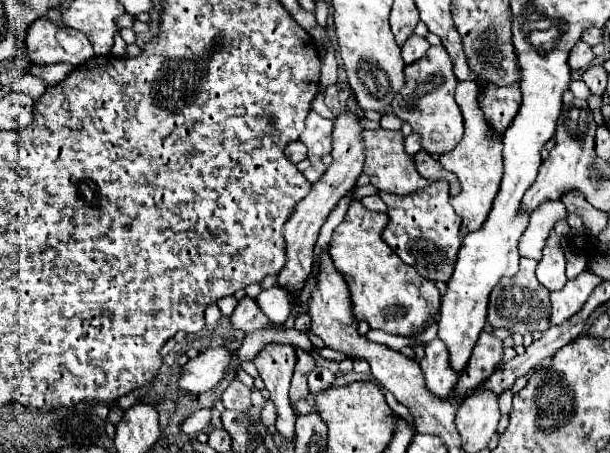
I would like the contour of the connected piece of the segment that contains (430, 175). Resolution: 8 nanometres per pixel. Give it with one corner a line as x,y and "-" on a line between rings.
417,152
413,158
415,158
415,168
419,170
419,174
425,180
447,180
449,182
449,194
451,196
459,194
459,182
455,178
455,174
443,170
443,166
439,164
439,160
433,160
425,152

